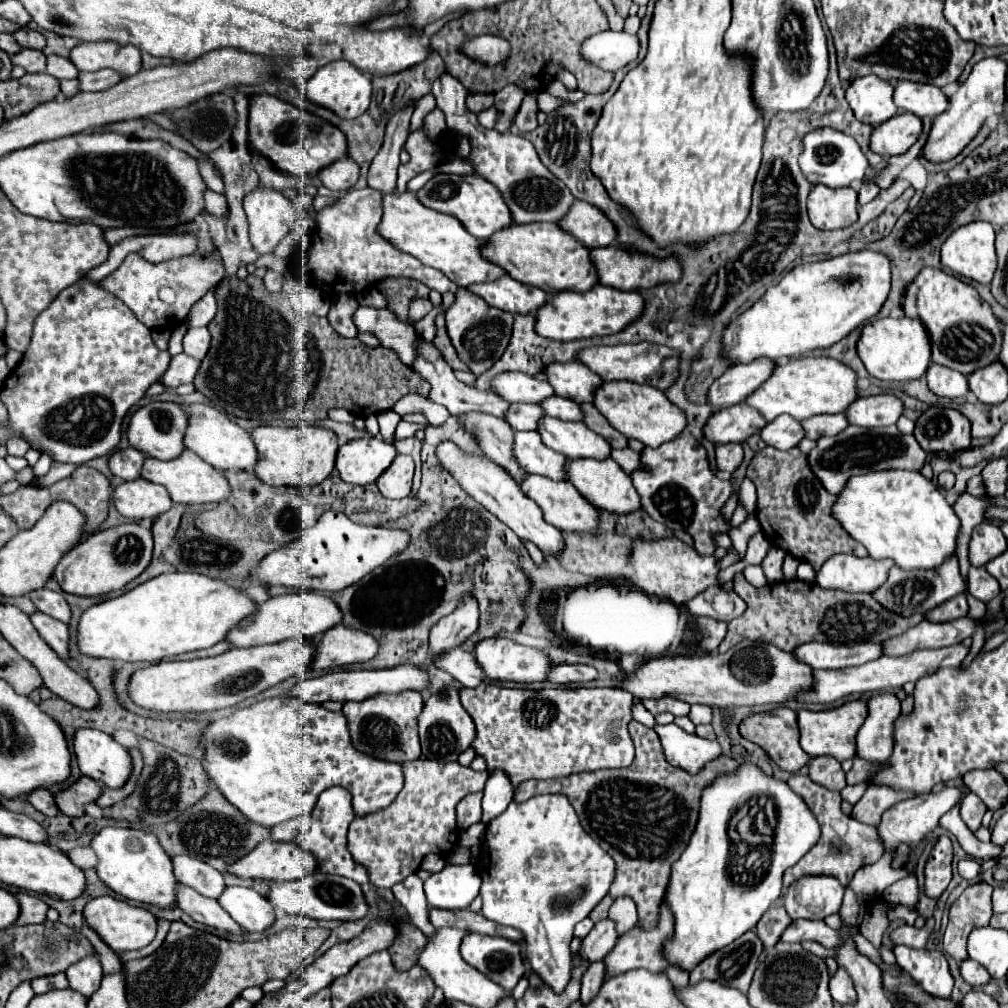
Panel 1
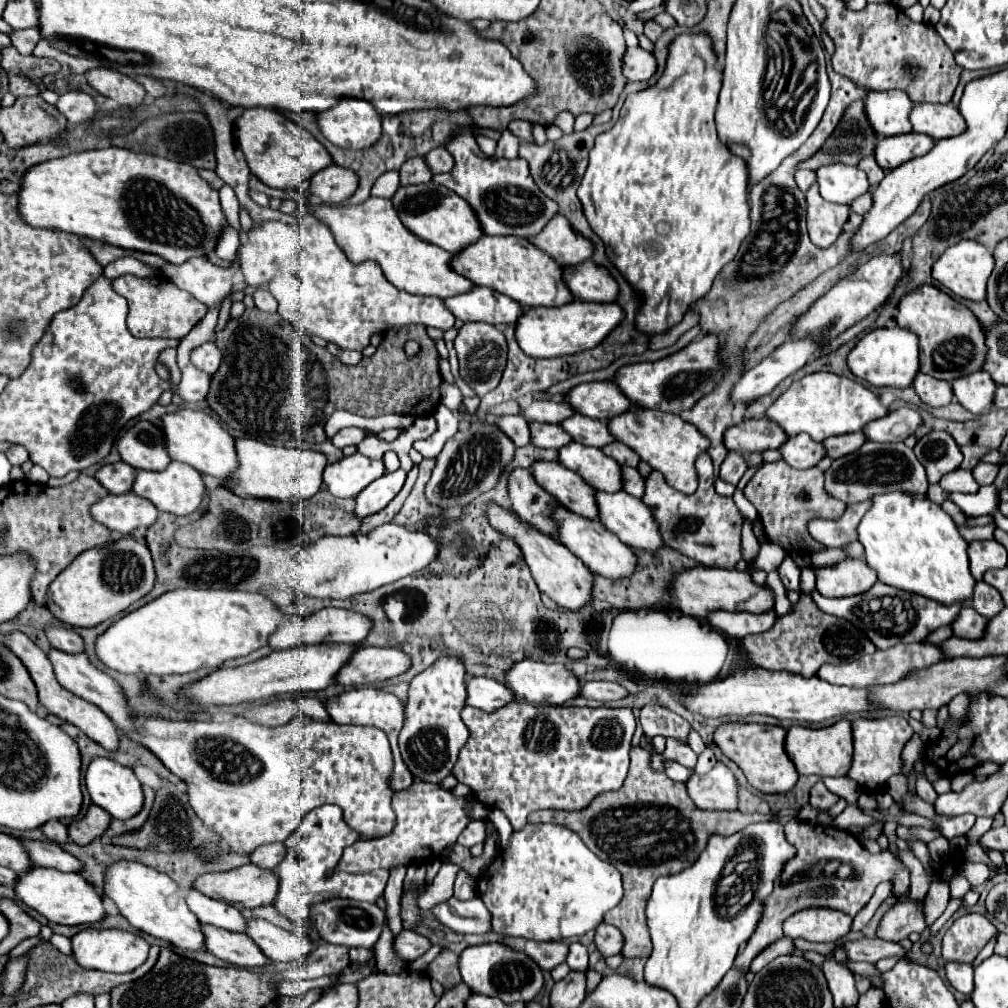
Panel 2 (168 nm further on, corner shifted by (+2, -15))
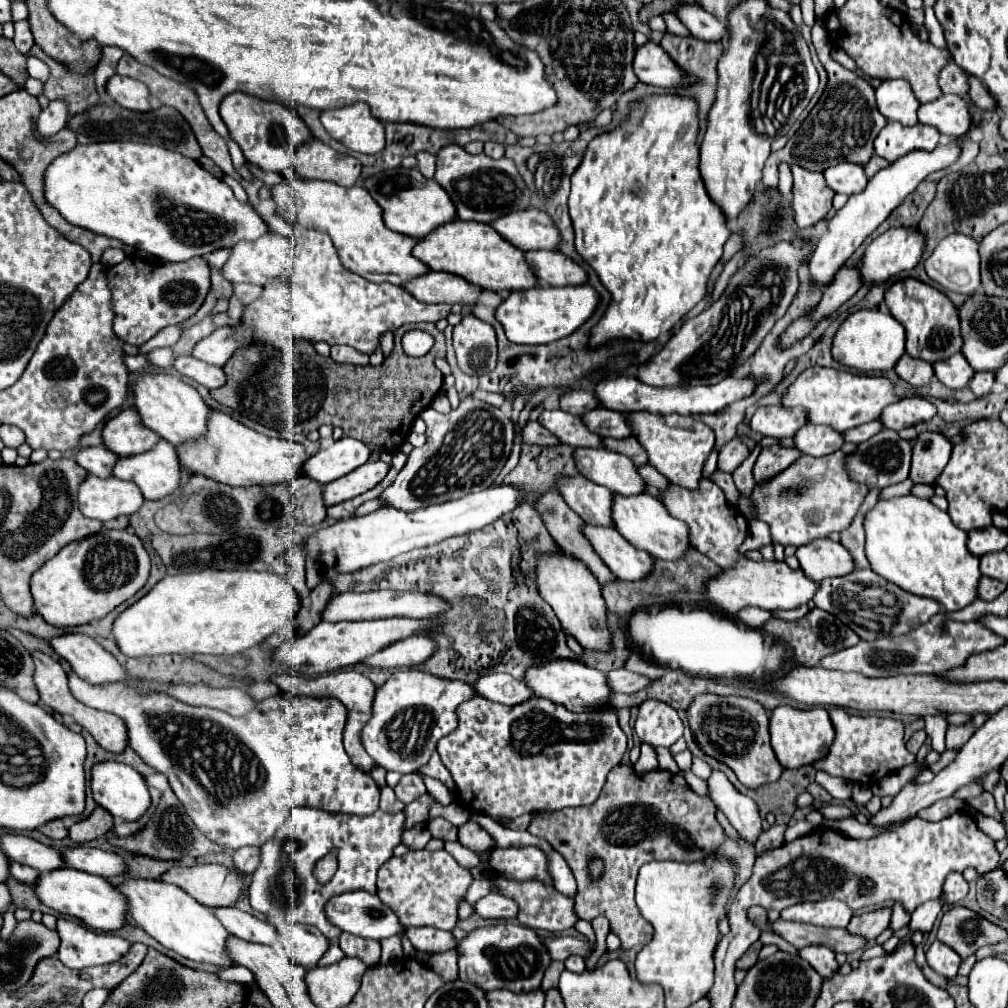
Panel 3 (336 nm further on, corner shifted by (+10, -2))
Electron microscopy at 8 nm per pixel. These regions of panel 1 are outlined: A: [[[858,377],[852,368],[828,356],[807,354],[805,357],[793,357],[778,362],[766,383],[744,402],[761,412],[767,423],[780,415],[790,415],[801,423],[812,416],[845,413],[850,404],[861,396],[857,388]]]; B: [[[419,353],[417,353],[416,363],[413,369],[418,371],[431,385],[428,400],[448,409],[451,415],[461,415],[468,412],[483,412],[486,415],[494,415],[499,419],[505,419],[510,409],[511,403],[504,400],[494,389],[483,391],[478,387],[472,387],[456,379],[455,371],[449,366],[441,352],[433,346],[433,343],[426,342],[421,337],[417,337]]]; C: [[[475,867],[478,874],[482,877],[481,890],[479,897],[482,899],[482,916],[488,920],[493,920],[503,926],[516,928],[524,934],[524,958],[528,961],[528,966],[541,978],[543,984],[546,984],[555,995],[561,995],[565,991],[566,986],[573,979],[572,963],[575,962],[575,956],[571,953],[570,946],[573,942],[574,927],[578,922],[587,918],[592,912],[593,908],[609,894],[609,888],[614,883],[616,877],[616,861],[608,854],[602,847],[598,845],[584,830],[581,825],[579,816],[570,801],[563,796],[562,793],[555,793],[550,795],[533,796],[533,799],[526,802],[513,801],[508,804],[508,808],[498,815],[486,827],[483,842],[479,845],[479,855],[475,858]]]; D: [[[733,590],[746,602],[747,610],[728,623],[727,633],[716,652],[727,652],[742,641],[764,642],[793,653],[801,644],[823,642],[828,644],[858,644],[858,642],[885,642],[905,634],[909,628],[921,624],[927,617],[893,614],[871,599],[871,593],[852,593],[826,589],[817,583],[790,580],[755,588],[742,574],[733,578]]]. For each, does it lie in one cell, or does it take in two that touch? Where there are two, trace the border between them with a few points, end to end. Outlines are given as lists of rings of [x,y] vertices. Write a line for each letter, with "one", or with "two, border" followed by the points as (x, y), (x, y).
A: one
B: one
C: one
D: one

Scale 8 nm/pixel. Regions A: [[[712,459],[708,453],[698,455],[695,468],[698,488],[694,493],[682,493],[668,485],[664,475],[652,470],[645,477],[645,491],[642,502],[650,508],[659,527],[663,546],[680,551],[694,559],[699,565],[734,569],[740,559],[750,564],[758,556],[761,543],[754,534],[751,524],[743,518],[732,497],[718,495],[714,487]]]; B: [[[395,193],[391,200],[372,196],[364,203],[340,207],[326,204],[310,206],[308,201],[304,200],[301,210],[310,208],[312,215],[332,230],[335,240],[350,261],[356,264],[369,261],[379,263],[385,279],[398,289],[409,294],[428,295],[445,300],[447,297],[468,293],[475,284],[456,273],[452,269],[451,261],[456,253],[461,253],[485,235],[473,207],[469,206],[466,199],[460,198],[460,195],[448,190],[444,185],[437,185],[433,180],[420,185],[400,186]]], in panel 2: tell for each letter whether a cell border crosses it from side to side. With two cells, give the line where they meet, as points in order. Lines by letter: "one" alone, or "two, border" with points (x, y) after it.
A: two, border (744, 518), (740, 532), (740, 551), (742, 557)
B: two, border (391, 200), (400, 221), (408, 229), (418, 237), (441, 246), (453, 255)

